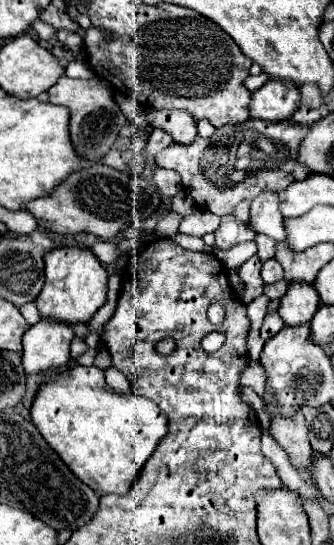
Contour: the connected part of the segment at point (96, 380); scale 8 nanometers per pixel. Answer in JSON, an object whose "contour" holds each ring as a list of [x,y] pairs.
{"contour":[[[76,366],[50,376],[40,386],[30,416],[64,464],[98,494],[126,494],[170,430],[166,414],[152,400],[114,392],[104,382],[104,370],[96,366]]]}

